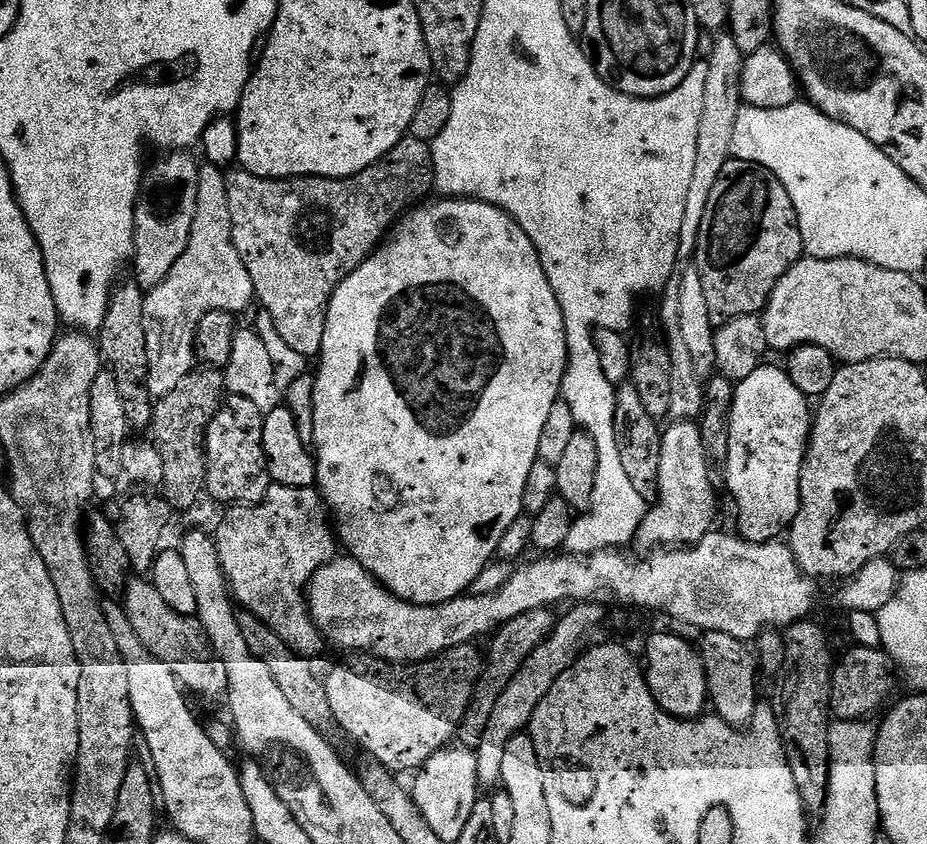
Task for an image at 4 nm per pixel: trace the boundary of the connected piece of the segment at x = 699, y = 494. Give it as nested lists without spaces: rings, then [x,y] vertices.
[[[682,420],[679,422],[669,423],[669,428],[665,427],[663,429],[663,436],[661,438],[661,466],[659,467],[658,480],[659,480],[659,499],[655,501],[649,507],[647,514],[644,515],[644,521],[642,526],[638,530],[638,534],[635,538],[635,543],[645,544],[645,549],[652,550],[657,546],[691,546],[699,542],[702,537],[704,537],[708,532],[713,531],[714,525],[712,524],[716,520],[716,498],[718,498],[718,492],[710,484],[710,470],[707,466],[706,460],[706,450],[702,446],[702,434],[700,433],[699,423],[693,422],[691,420]]]

